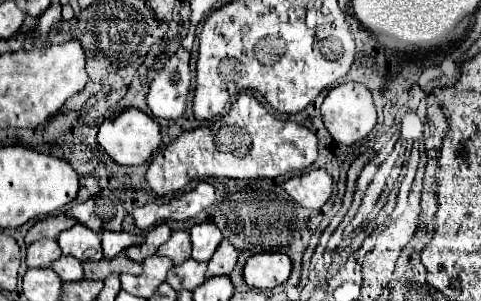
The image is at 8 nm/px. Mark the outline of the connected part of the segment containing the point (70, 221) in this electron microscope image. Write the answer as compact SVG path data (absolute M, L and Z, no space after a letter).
M65 213L61 215L55 215L55 217L47 217L43 221L37 221L29 231L27 231L27 237L25 237L25 243L33 243L37 239L43 239L43 237L49 237L49 239L57 239L57 235L69 227L73 227L77 221L73 217L67 217Z

